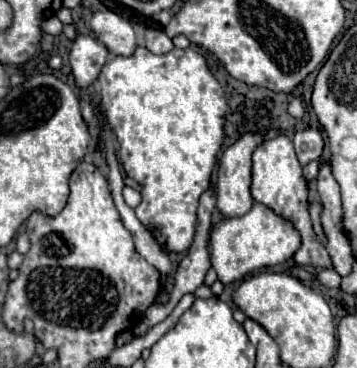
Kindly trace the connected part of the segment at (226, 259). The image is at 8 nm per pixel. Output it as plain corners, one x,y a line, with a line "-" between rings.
254,203
252,209
242,217
218,221
210,231
210,263
224,285
238,283
248,273
254,273
264,267
276,267
288,261
298,247
298,231
288,221
274,215
272,209
260,203

